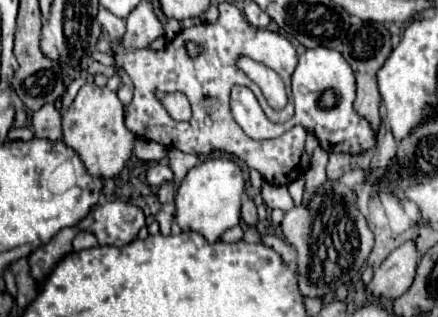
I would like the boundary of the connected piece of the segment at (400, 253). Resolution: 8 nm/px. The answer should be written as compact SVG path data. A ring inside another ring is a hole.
M412 242L402 244L380 264L378 270L374 270L374 278L366 286L366 290L376 298L388 300L400 298L412 284L418 260L420 256L414 244Z

